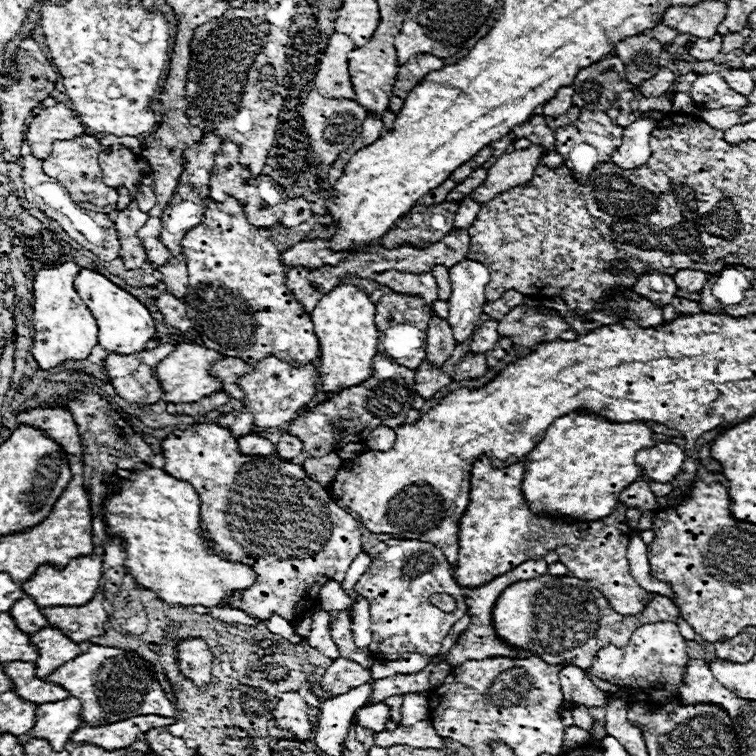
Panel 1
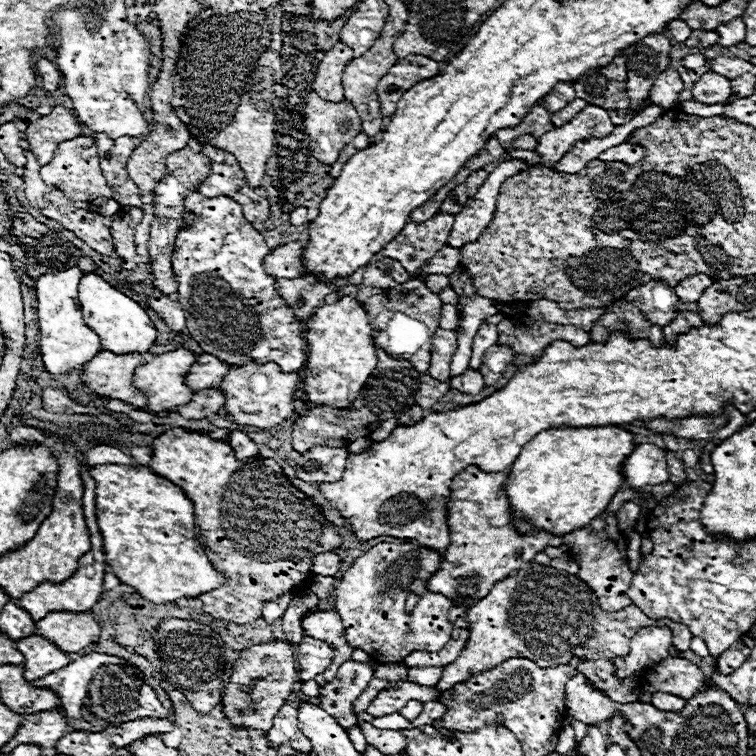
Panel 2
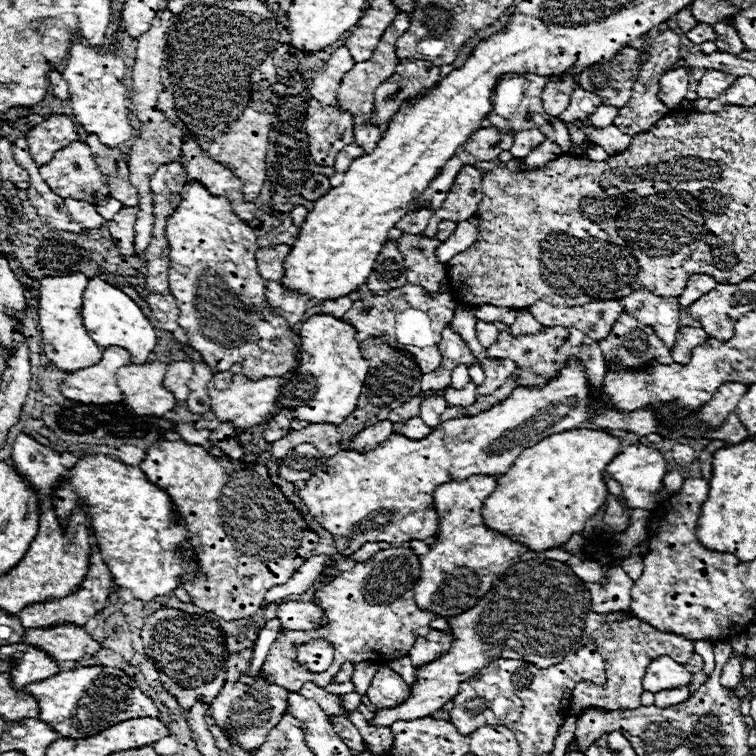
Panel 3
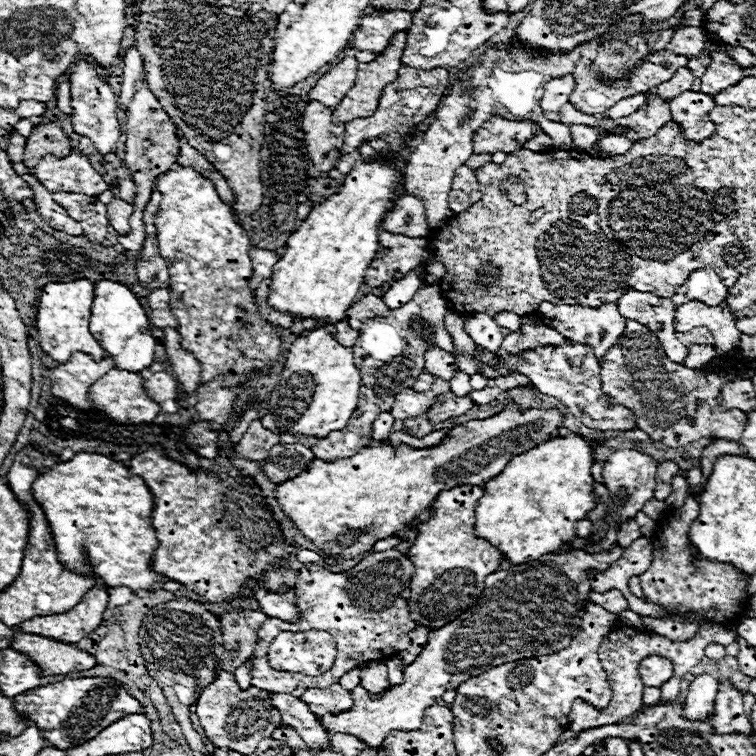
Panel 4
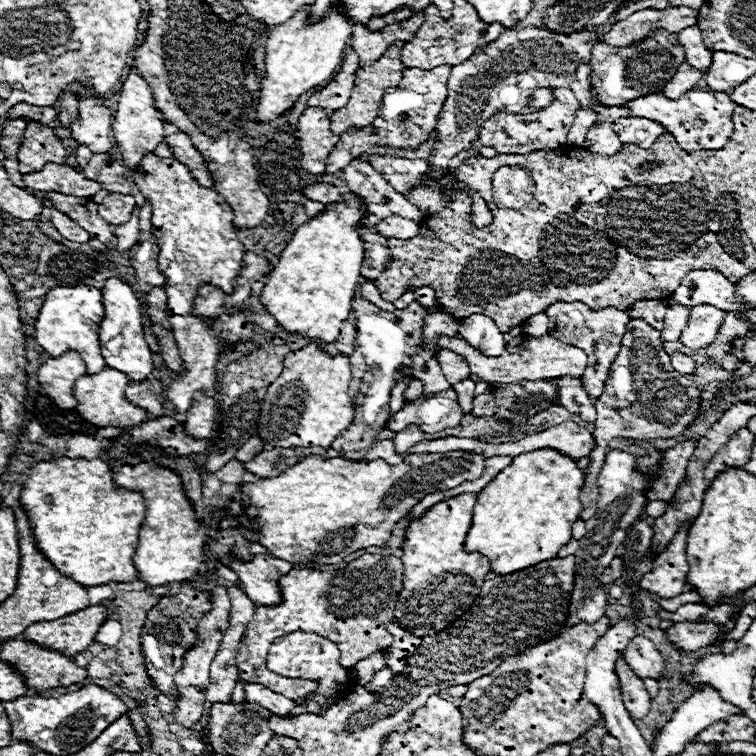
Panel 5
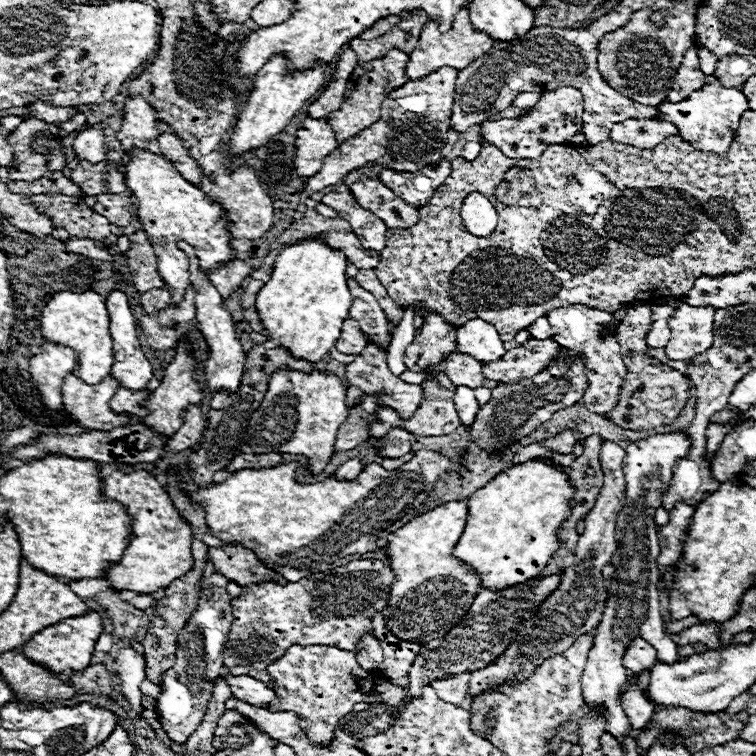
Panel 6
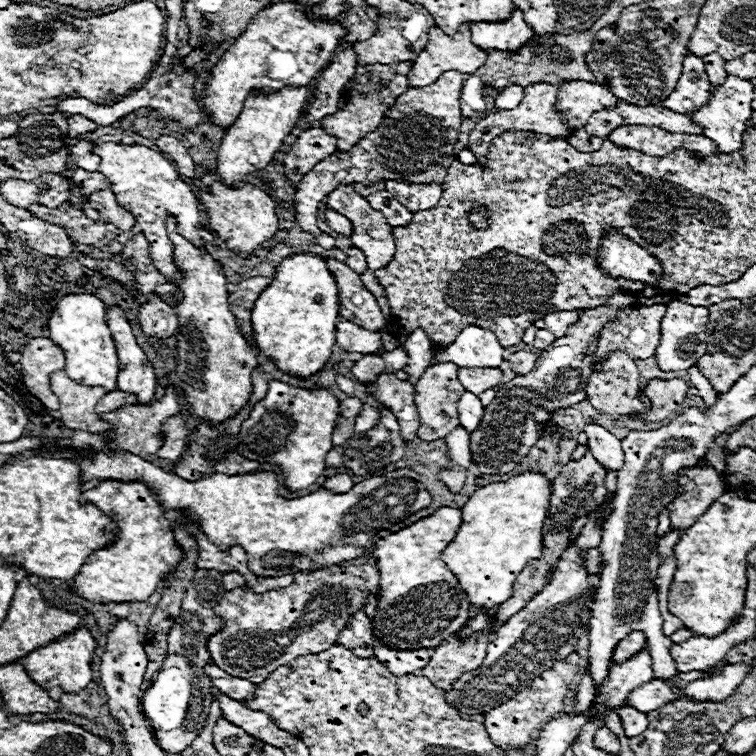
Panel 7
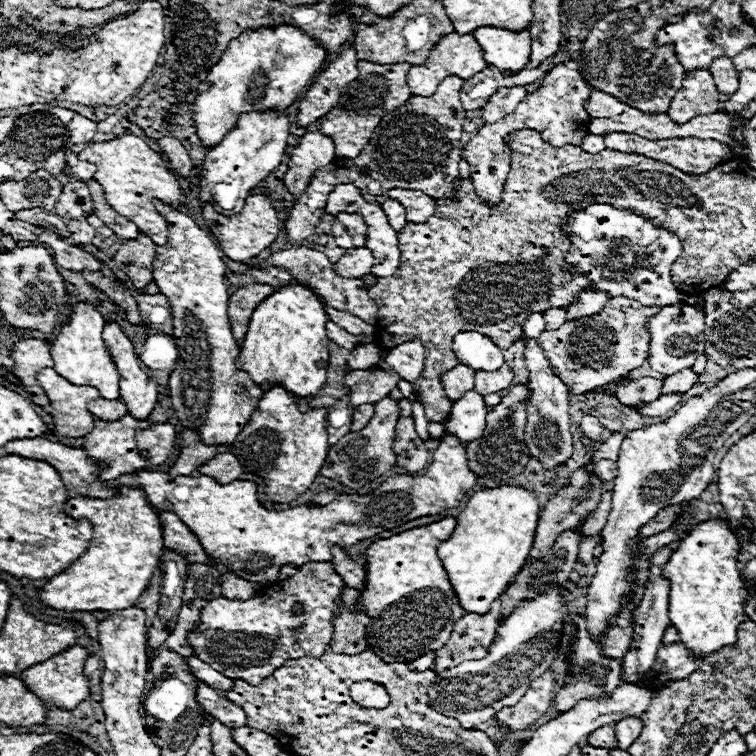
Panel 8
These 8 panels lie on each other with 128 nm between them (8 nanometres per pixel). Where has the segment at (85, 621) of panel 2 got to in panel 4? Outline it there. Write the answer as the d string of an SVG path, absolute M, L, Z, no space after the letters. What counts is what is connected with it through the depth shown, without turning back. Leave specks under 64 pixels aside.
M22 630L14 632L10 648L22 652L32 662L36 662L36 666L42 670L44 676L82 672L96 666L94 656L72 644L64 644L36 634L26 634Z

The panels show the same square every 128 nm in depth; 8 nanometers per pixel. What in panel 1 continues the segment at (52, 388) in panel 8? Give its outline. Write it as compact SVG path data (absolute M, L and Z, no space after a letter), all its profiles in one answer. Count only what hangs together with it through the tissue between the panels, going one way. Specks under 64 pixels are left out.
M178 344L154 370L154 374L160 380L160 386L164 390L162 400L172 402L172 404L182 404L182 402L188 404L188 402L196 402L212 392L218 392L220 382L208 374L208 368L220 358L224 358L224 356L220 356L218 352L212 352L210 348L204 348L198 344Z

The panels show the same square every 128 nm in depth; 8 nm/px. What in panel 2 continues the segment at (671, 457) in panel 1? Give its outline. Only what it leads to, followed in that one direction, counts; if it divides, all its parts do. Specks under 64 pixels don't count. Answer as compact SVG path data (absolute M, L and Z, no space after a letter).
M638 444L634 452L628 456L628 460L624 460L622 474L626 478L624 486L634 488L642 494L650 494L650 486L668 480L666 450L654 444Z

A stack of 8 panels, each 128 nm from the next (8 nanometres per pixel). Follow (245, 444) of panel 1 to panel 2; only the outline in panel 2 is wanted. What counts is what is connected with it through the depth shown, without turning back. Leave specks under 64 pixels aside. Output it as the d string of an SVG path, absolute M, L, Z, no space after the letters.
M232 430L228 436L226 436L228 444L232 444L232 450L234 450L234 456L238 460L244 460L244 458L250 458L250 456L256 456L258 454L258 446L240 430Z

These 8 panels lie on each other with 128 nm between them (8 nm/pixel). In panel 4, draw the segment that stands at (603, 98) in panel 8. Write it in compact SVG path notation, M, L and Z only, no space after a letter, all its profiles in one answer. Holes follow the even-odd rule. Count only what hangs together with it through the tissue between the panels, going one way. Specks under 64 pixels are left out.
M570 102L564 104L564 108L558 110L558 122L562 122L564 126L570 126L570 124L586 124L586 126L596 126L596 116L588 116L588 114L582 114L578 112ZM492 116L484 122L474 136L474 152L516 152L532 136L542 132L532 120L506 120L502 116Z

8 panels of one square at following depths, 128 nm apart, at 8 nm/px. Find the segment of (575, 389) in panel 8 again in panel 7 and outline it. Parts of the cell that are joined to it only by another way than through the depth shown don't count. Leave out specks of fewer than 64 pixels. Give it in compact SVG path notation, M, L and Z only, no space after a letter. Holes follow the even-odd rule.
M632 304L628 308L622 308L618 312L618 318L614 322L606 322L604 328L598 334L598 346L594 352L594 366L598 362L604 362L612 352L622 350L634 360L646 360L654 354L658 342L660 342L660 320L666 312L664 304L654 304L654 306L642 306L642 304ZM538 320L534 326L536 326L536 344L552 344L556 340L556 336L546 328L542 320Z

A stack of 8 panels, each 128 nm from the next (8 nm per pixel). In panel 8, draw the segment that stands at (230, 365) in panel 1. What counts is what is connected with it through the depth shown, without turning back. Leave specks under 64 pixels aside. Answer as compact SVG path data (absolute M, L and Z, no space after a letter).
M96 398L88 404L88 410L104 420L104 422L114 422L114 420L120 420L124 414L128 414L128 408L122 400L102 400L102 398Z

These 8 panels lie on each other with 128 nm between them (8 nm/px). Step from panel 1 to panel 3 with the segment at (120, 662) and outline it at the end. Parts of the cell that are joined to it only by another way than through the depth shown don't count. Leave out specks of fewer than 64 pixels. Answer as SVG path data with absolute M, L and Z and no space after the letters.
M110 666L76 668L70 672L58 672L56 676L28 684L26 694L32 694L40 706L40 720L54 728L62 738L88 738L104 728L136 718L136 716L158 716L154 702L130 680L128 674Z

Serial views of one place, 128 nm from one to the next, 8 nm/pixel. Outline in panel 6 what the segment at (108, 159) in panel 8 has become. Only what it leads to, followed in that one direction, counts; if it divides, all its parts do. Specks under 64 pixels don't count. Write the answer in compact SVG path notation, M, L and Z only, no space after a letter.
M134 148L130 160L124 164L124 176L128 190L136 198L136 214L142 222L142 230L148 234L154 254L158 256L158 274L166 280L168 288L182 294L190 286L188 258L176 248L178 240L186 240L194 246L200 268L204 270L212 270L214 266L226 264L234 258L234 250L228 246L230 234L224 230L226 220L220 220L222 208L216 202L210 202L198 186L184 180L170 160L148 150Z

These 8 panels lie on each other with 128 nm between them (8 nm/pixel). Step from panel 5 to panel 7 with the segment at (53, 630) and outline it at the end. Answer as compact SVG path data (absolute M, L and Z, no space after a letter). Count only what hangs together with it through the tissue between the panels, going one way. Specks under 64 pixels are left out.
M78 628L76 632L72 632L64 640L56 640L56 642L44 646L44 648L38 648L36 652L32 652L32 656L26 656L26 660L20 662L20 664L24 666L28 676L40 688L52 690L56 686L60 686L64 692L76 694L76 692L84 690L92 682L90 656L92 656L94 648L96 648L96 640L92 638L92 634L86 628Z

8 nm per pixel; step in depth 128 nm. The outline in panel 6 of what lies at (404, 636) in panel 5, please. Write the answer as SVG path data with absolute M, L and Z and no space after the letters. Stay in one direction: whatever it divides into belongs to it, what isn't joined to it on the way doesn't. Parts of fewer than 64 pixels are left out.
M380 612L374 614L372 618L372 628L374 636L378 638L382 652L384 652L384 662L382 662L382 672L388 678L402 678L408 674L412 662L420 654L420 644L408 644L404 640L396 640L384 624L384 616Z

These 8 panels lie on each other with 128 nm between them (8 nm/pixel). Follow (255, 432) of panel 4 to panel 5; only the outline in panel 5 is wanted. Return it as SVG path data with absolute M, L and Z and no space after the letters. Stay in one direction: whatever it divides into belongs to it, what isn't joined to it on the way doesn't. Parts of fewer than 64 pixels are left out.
M252 436L242 448L240 448L240 452L236 454L236 460L238 462L244 462L244 460L252 460L252 456L254 454L260 454L264 450L264 444L262 444L262 440L260 438L256 438L256 436Z

